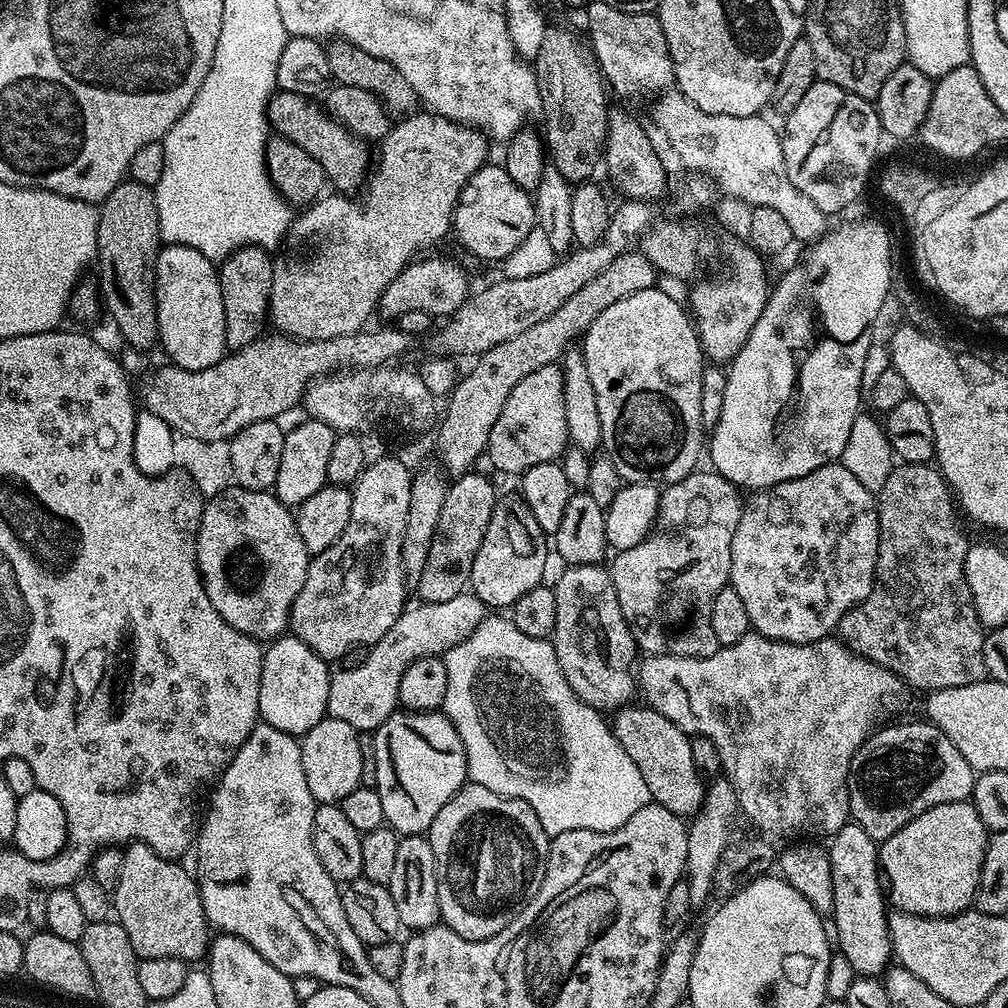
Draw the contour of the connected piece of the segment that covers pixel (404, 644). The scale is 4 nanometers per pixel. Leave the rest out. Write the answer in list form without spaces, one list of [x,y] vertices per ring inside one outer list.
[[[468,590],[459,592],[457,596],[446,602],[434,602],[433,604],[420,602],[417,605],[417,608],[409,607],[401,612],[394,626],[390,626],[388,633],[377,644],[371,645],[369,652],[372,653],[369,654],[368,660],[354,665],[353,668],[344,668],[337,676],[335,673],[329,679],[327,715],[338,718],[342,722],[350,722],[350,726],[354,726],[361,734],[379,729],[380,725],[387,722],[388,717],[397,711],[402,674],[406,674],[408,665],[415,664],[417,660],[422,660],[426,656],[449,652],[455,644],[461,644],[462,641],[467,640],[468,635],[486,618],[486,605]]]

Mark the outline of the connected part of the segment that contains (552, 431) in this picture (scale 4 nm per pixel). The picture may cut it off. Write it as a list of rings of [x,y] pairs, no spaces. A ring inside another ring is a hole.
[[[559,363],[547,364],[542,370],[534,370],[534,374],[526,374],[510,390],[510,398],[506,398],[506,406],[502,406],[502,414],[494,422],[488,439],[486,456],[492,459],[494,467],[520,474],[536,464],[559,461],[565,455],[570,435],[563,396],[564,377],[565,369]]]

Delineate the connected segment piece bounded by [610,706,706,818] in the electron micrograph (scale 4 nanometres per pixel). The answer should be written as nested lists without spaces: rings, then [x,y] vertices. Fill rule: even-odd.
[[[625,706],[615,713],[616,721],[610,724],[611,731],[620,748],[628,755],[634,766],[638,768],[646,786],[649,797],[661,807],[673,813],[679,818],[692,818],[699,811],[701,801],[704,799],[705,785],[700,785],[701,773],[697,771],[696,764],[692,760],[692,751],[689,748],[689,733],[683,732],[674,722],[670,722],[662,714],[658,714],[653,708],[647,706]]]

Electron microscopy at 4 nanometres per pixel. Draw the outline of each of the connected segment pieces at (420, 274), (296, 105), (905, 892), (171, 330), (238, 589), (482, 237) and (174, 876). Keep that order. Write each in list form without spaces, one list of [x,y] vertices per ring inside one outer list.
[[[428,258],[409,262],[394,277],[380,295],[379,311],[388,316],[408,316],[411,312],[425,312],[428,316],[448,318],[470,295],[468,276],[462,265],[450,258]]]
[[[277,91],[268,106],[268,122],[283,139],[297,144],[315,157],[326,170],[336,168],[336,176],[348,188],[356,188],[369,175],[368,148],[363,139],[349,131],[325,111],[315,99],[296,92]]]
[[[968,800],[939,804],[915,816],[878,848],[878,864],[882,869],[883,879],[887,887],[888,884],[892,887],[891,903],[893,900],[896,903],[893,905],[899,911],[918,916],[947,917],[967,912],[976,899],[976,887],[980,881],[989,835],[978,810]]]
[[[169,244],[161,247],[156,255],[156,317],[160,327],[159,343],[164,343],[167,358],[178,369],[202,371],[212,367],[226,355],[226,314],[224,291],[220,289],[218,268],[198,250],[185,244]]]
[[[228,486],[211,497],[204,505],[200,535],[196,538],[196,557],[208,597],[230,626],[261,642],[279,637],[289,627],[292,607],[306,582],[310,553],[302,542],[293,509],[271,491]]]
[[[486,163],[468,179],[452,213],[452,228],[466,251],[473,252],[480,260],[503,262],[531,234],[537,214],[533,197],[517,189],[505,168],[497,165],[495,168],[492,164]]]
[[[144,844],[127,845],[121,862],[120,878],[114,891],[114,916],[129,935],[130,944],[140,960],[150,958],[178,958],[195,962],[207,957],[210,947],[210,925],[200,901],[200,886],[195,875],[192,876],[176,860],[168,860]]]

